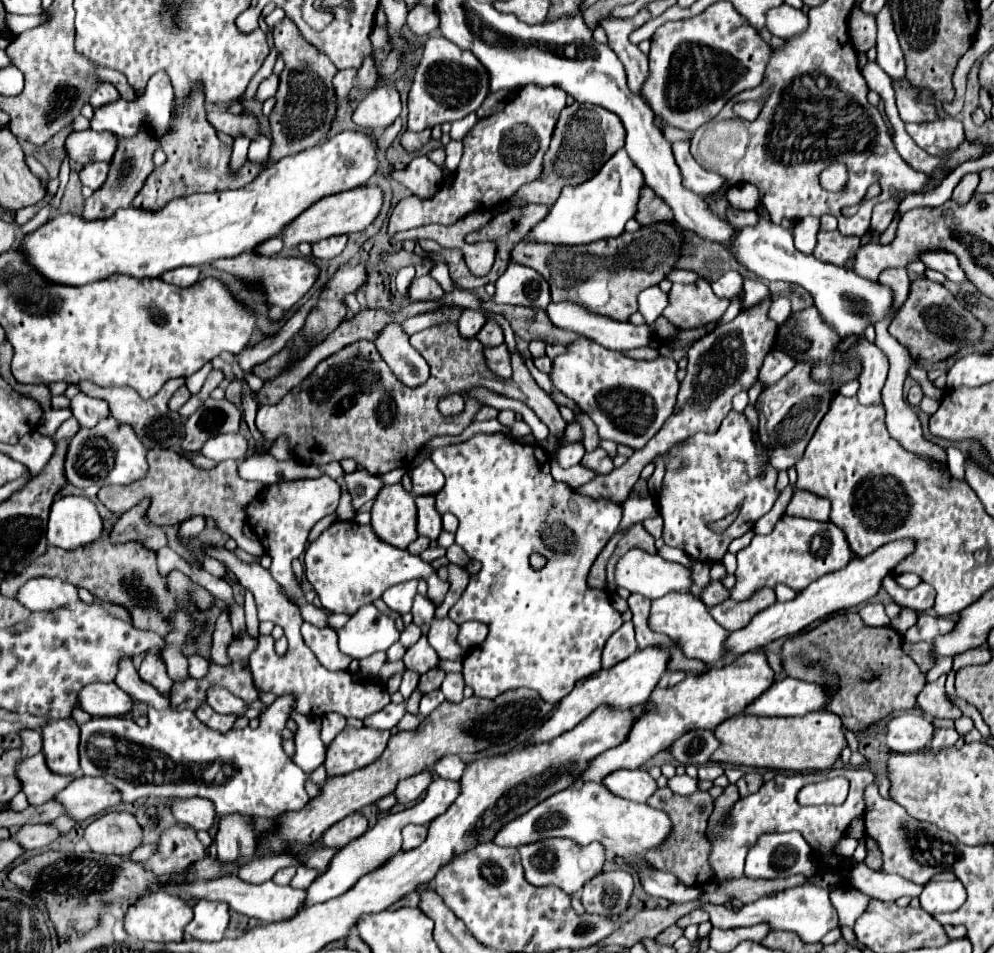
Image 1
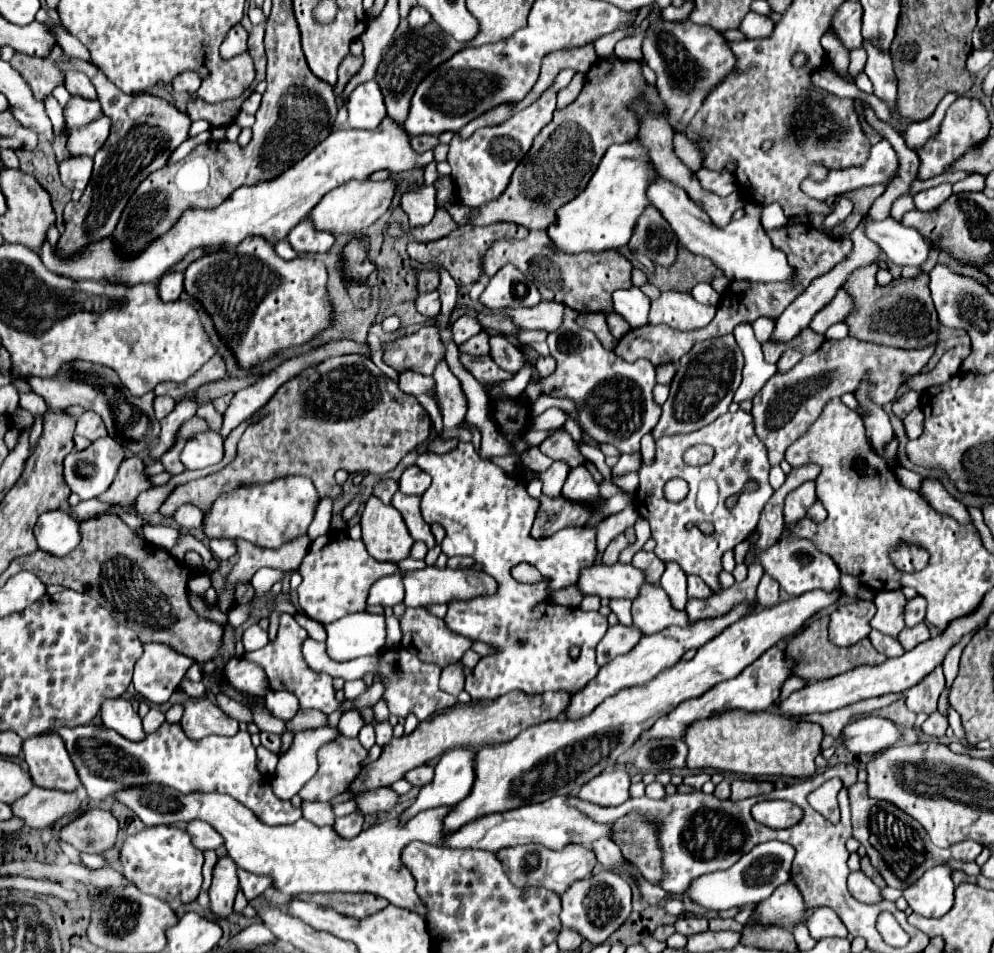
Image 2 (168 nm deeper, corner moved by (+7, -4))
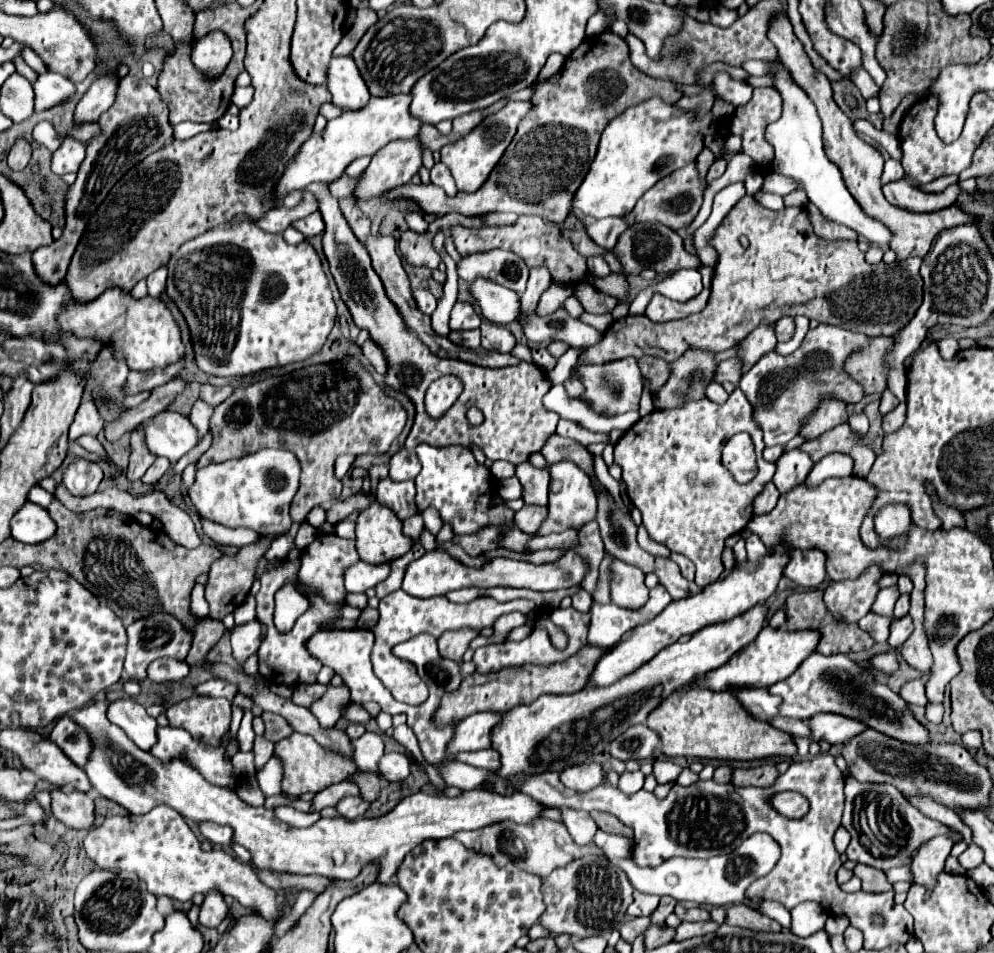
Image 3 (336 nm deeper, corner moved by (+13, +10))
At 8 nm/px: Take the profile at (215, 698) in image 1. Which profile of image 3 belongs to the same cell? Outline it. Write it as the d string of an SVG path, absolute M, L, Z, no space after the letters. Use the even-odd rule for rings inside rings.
M158 658L148 668L148 678L154 682L176 682L190 672L190 666L184 660L166 660Z

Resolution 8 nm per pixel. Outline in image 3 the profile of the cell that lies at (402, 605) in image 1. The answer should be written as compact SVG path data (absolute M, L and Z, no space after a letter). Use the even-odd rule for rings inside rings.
M352 564L344 572L344 588L346 592L366 592L368 588L374 588L378 582L386 580L390 574L390 564Z

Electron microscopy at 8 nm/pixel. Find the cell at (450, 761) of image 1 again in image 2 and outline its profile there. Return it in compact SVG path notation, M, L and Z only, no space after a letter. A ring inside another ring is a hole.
M430 764L418 766L418 768L410 770L404 778L406 778L406 780L410 780L414 786L418 786L418 788L420 788L420 786L424 786L424 784L432 782L432 778L434 778L434 768L432 768Z

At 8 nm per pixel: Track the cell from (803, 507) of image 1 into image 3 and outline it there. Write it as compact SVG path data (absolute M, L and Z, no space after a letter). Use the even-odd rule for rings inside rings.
M800 448L788 450L776 462L776 474L774 474L772 482L784 494L784 492L792 490L794 486L800 486L806 480L812 466L814 466L814 462L810 460L810 456L806 452L802 452Z

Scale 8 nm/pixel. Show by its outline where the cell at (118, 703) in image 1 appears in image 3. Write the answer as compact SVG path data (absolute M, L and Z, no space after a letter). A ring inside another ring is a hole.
M128 698L116 700L108 708L108 718L118 724L140 750L148 752L156 744L156 720L146 714L142 704Z

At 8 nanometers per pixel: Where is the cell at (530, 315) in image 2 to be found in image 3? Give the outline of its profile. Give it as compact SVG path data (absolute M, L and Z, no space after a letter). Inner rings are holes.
M478 278L470 284L468 292L480 306L480 312L486 320L496 322L496 324L508 324L514 322L520 310L520 298L516 292L510 292L508 288L502 288L494 284L492 280Z

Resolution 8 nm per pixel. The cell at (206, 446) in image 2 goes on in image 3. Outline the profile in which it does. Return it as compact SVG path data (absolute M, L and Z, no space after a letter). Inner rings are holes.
M164 410L144 424L144 440L156 458L164 456L174 464L196 446L198 432L186 416Z

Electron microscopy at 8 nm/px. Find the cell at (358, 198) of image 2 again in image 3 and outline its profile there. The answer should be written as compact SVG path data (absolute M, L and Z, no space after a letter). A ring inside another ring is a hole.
M418 136L386 144L362 174L354 196L358 200L378 198L396 186L408 184L422 166L422 150Z

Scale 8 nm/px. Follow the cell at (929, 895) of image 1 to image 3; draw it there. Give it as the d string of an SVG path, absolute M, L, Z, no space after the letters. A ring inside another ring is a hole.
M936 836L936 838L930 838L926 844L922 844L916 856L912 858L914 882L926 888L932 888L936 884L936 876L944 868L944 862L952 846L954 846L954 840L950 840L948 836Z

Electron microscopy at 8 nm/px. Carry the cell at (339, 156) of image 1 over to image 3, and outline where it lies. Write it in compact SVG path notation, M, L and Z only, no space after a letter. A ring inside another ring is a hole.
M396 94L384 98L370 98L366 108L342 112L338 118L330 120L322 134L312 134L300 148L298 156L286 166L278 186L278 200L290 190L304 190L312 182L334 182L344 174L344 168L362 156L374 156L388 142L398 138L414 138L418 136L418 128L422 122L410 116L410 94Z

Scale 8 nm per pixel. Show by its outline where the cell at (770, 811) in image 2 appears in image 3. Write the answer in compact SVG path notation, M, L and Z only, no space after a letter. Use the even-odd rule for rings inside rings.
M780 792L772 798L772 806L786 818L800 820L808 812L808 802L798 792Z

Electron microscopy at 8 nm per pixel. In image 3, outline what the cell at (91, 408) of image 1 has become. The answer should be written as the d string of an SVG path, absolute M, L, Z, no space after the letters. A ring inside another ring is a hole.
M82 402L76 416L74 416L74 422L70 426L70 440L76 440L80 438L82 434L90 434L90 436L96 436L104 426L104 420L100 418L98 414L98 408L94 402Z

